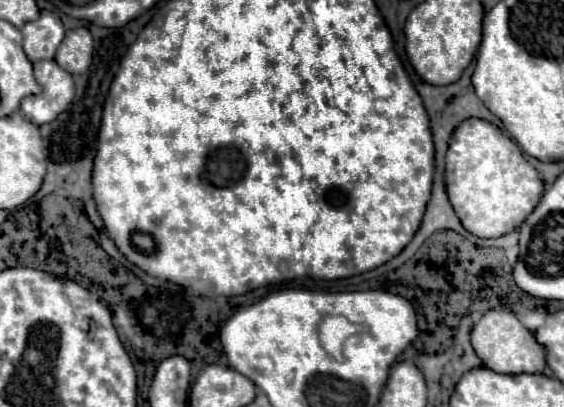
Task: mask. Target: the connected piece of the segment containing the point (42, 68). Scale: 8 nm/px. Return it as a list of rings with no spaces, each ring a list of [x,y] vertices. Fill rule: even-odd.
[[[39,60],[33,64],[35,80],[41,84],[43,92],[39,96],[27,96],[21,100],[21,112],[33,124],[53,122],[75,96],[73,76],[63,70],[55,60]]]

